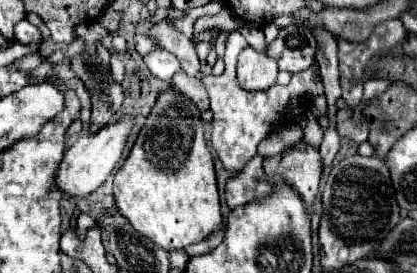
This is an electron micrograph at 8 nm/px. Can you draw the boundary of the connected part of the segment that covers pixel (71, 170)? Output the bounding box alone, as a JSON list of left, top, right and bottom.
[57,114,135,196]

